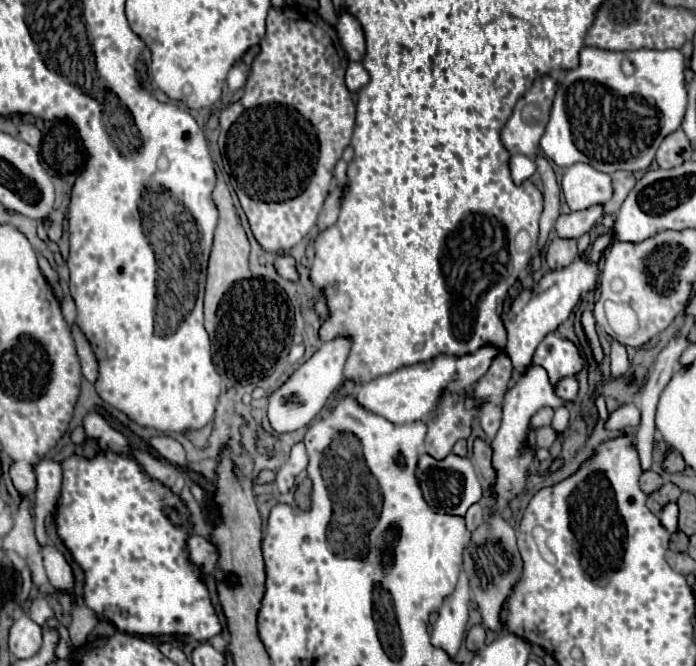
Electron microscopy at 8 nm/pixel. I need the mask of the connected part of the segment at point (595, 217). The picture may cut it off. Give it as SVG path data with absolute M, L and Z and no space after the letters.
M596 204L590 206L582 212L570 212L570 214L560 214L556 220L556 232L562 238L580 238L584 232L590 232L590 228L600 220L604 206Z

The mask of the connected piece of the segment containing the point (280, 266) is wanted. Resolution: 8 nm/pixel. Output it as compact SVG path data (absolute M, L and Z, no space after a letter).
M278 254L276 260L274 260L276 272L278 272L282 278L290 280L290 282L298 282L298 278L300 278L300 274L298 274L298 270L296 270L296 264L298 264L298 262L296 262L292 256L288 256L288 254Z

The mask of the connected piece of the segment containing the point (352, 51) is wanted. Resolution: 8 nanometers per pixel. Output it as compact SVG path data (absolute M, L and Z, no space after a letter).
M342 12L342 16L338 18L338 24L336 24L336 30L338 30L338 36L342 40L342 46L348 54L348 58L352 62L362 62L366 44L364 44L364 32L362 32L362 26L358 24L358 20L354 16L350 16L348 12Z

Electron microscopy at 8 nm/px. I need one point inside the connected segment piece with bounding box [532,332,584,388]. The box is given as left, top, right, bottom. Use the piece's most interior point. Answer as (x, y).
(558, 356)

